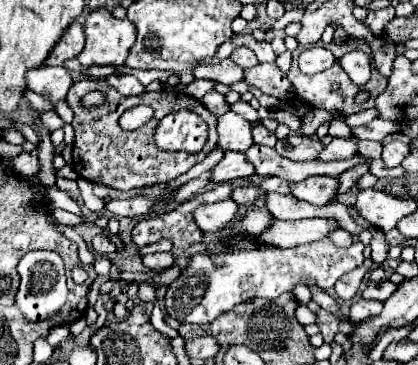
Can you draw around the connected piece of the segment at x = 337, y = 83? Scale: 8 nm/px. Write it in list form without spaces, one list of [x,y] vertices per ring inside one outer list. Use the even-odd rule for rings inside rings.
[[[294,51],[292,53],[292,67],[290,67],[290,71],[288,71],[288,79],[290,79],[290,83],[294,85],[294,89],[296,89],[296,97],[302,101],[302,103],[306,103],[306,105],[310,105],[310,107],[316,107],[316,109],[326,109],[326,111],[340,111],[340,113],[344,113],[344,115],[350,115],[350,113],[358,113],[358,111],[364,111],[364,109],[368,109],[368,107],[372,107],[374,105],[374,97],[378,95],[378,89],[374,89],[374,87],[380,87],[380,91],[382,91],[382,87],[384,87],[384,83],[380,81],[380,79],[386,79],[386,77],[382,77],[376,69],[372,69],[372,81],[368,83],[368,93],[370,93],[370,99],[364,103],[364,105],[358,105],[354,99],[356,99],[356,95],[358,95],[358,87],[350,81],[350,77],[346,75],[346,71],[342,69],[342,65],[340,65],[340,53],[336,55],[336,61],[334,61],[334,65],[330,67],[330,69],[326,69],[326,71],[322,71],[322,73],[316,73],[316,75],[304,75],[300,69],[298,69],[298,53],[300,51]]]

